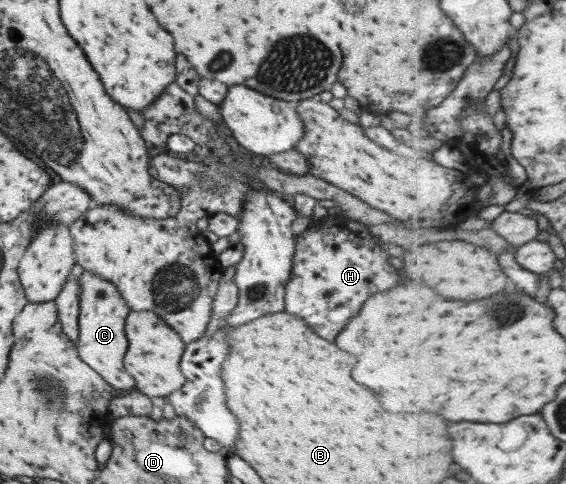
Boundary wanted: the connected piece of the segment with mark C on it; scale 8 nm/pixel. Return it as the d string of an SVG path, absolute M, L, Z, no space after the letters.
M82 270L79 277L79 315L80 341L76 347L78 356L92 367L117 393L126 393L135 387L135 380L124 368L123 358L128 348L125 322L130 307L118 292L117 286L103 277L97 277L89 270Z

